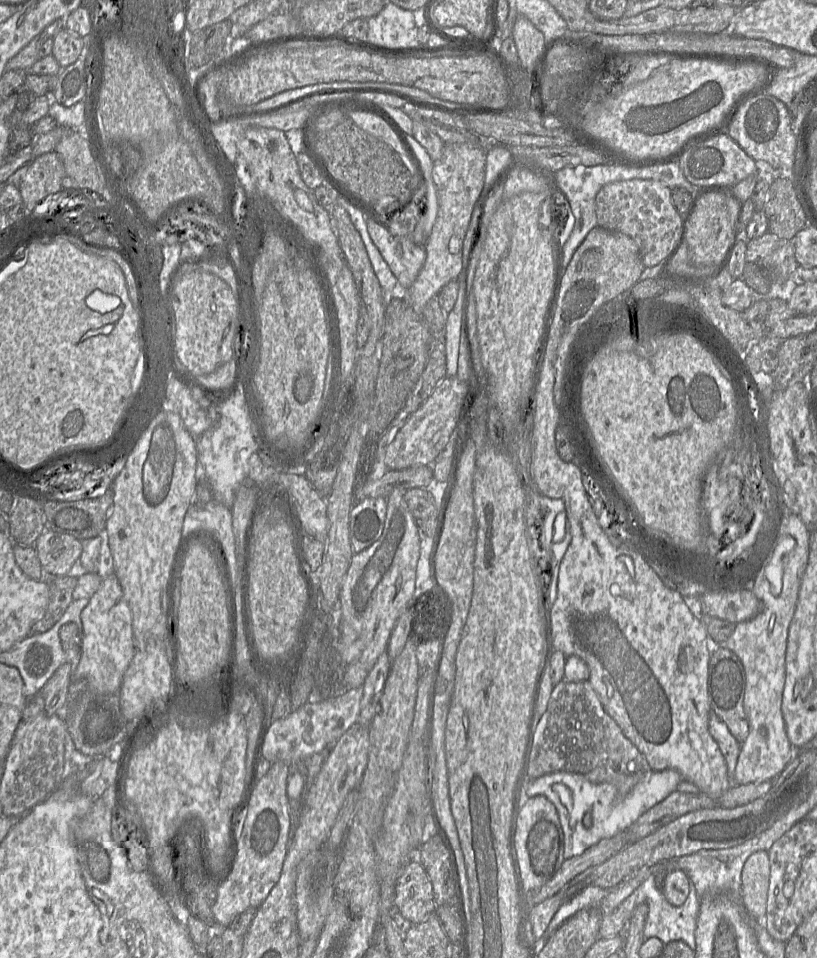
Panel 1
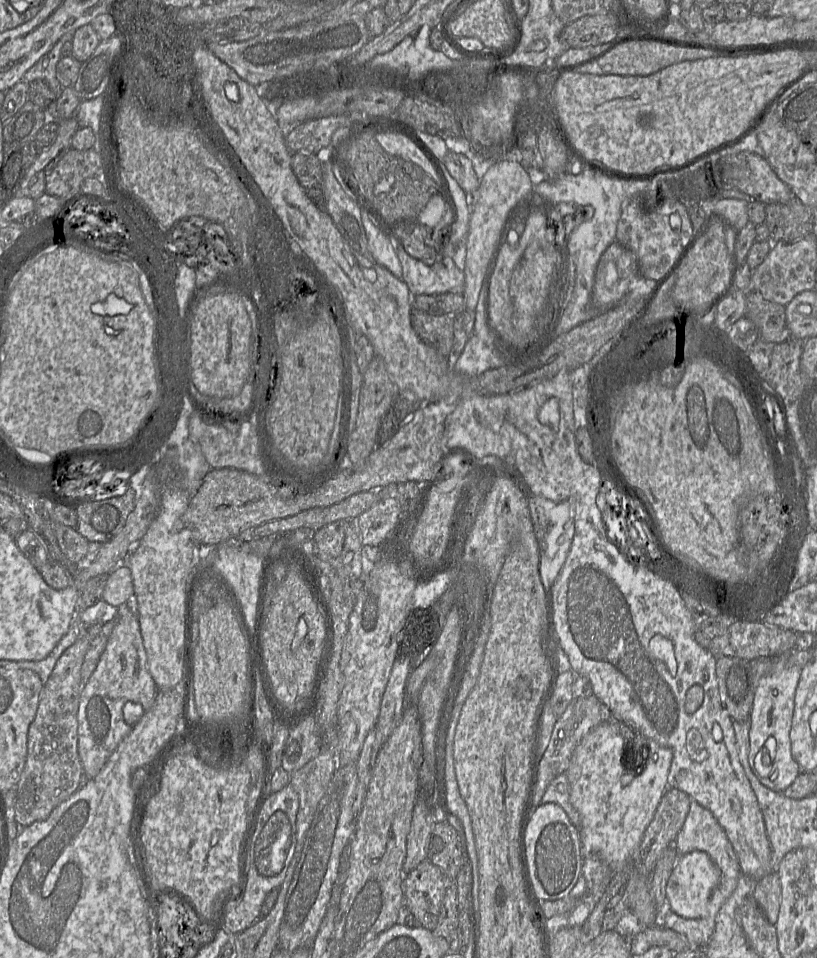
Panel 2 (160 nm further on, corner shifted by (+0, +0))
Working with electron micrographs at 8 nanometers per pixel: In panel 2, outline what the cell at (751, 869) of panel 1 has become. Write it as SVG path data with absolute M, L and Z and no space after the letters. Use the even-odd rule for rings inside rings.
M777 872L755 881L751 896L757 901L767 920L775 924L781 904L781 883Z

